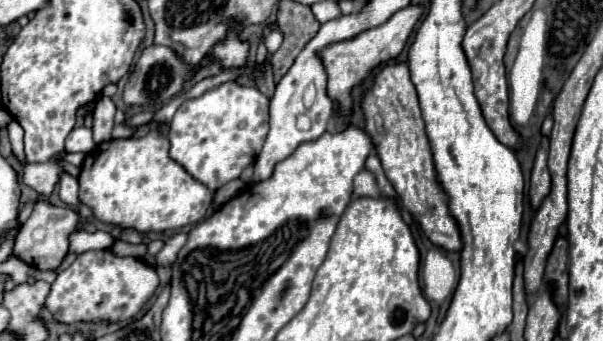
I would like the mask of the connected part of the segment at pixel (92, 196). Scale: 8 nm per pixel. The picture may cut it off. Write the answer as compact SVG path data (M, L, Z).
M150 123L150 131L142 137L130 139L110 139L94 147L92 153L86 155L82 171L80 171L80 203L88 205L94 211L94 217L102 223L120 227L120 229L136 229L140 233L150 231L166 231L180 229L184 225L192 225L204 219L208 205L212 203L212 193L208 187L192 179L182 165L178 165L168 155L168 137L160 131L158 123Z

